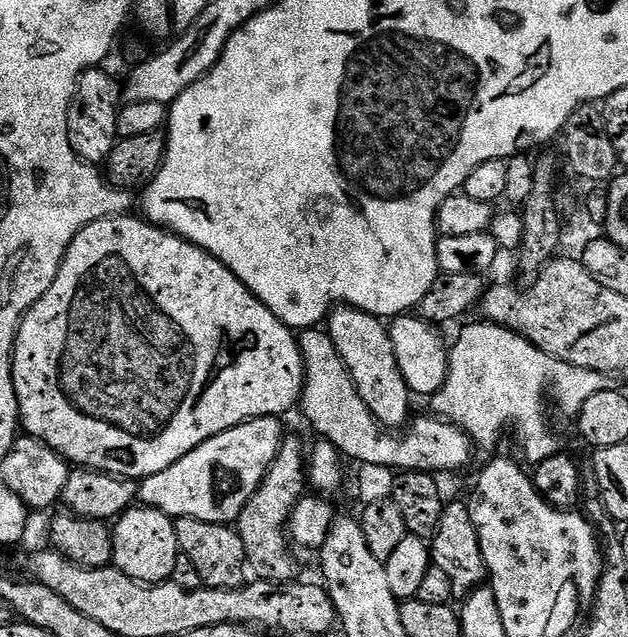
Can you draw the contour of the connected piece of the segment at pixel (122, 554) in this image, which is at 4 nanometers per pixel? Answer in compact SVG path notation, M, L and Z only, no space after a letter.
M138 504L121 514L112 526L112 568L123 571L123 575L141 581L145 585L159 585L162 581L170 580L179 556L173 522L174 518L163 511L151 509L143 504Z

